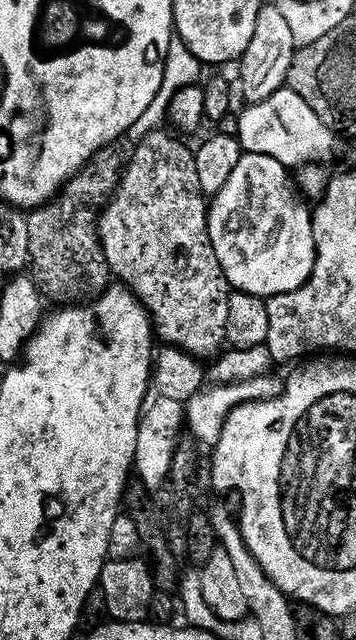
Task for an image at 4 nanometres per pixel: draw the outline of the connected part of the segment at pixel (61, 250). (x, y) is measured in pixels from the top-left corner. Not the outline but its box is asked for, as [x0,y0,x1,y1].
[27,140,135,304]

